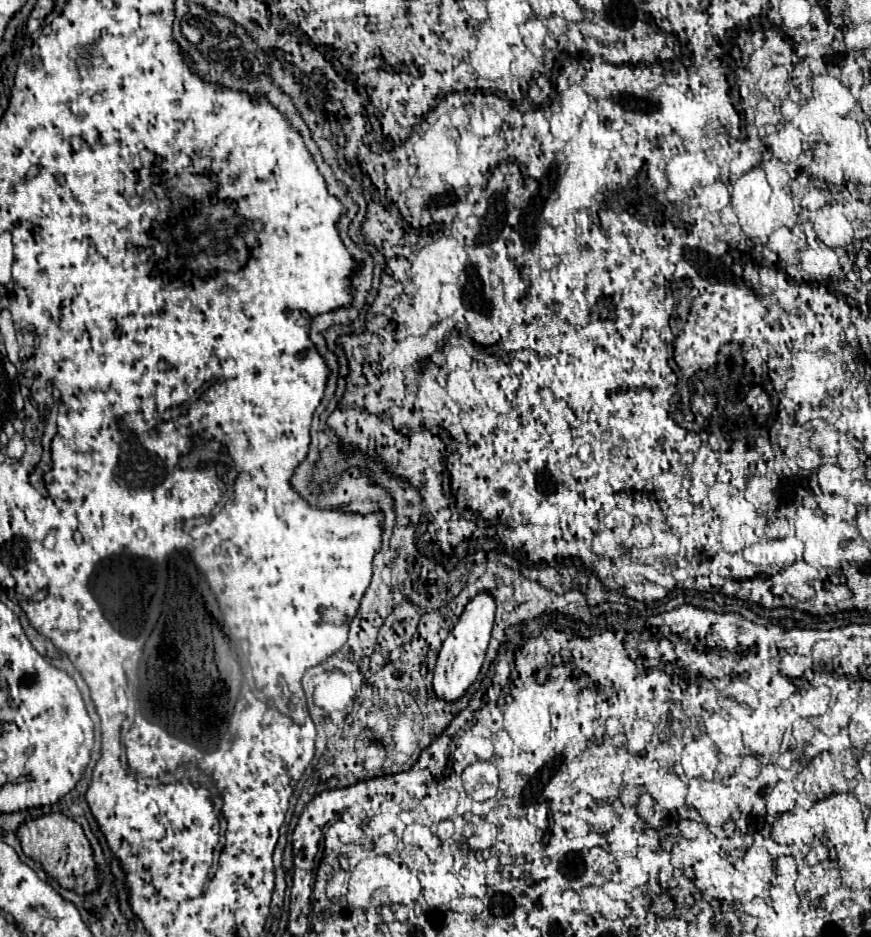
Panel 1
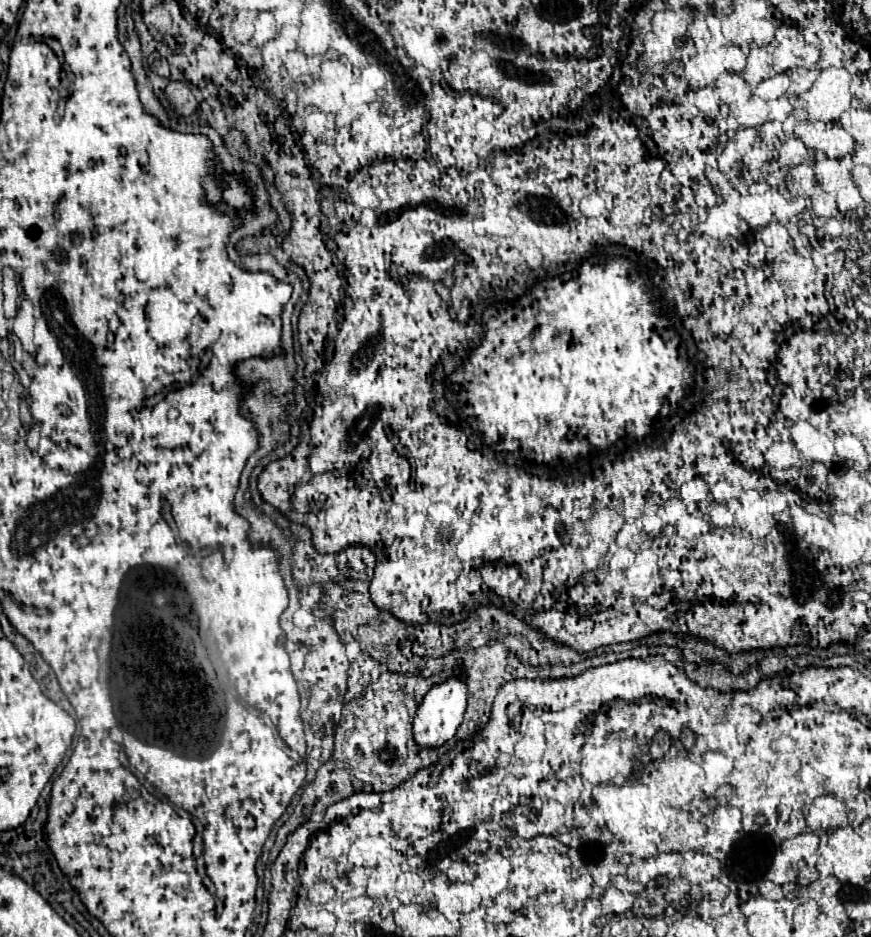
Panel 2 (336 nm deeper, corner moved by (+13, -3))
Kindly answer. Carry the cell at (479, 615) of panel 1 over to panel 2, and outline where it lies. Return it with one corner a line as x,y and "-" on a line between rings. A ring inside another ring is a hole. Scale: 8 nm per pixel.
461,676
449,678
447,682
433,686
427,692
427,696
423,698
423,702
419,704
415,720
413,720
415,744
421,748
437,748
437,746
443,746
445,742
449,742
455,736
459,724
463,722
465,704
467,704
467,686

